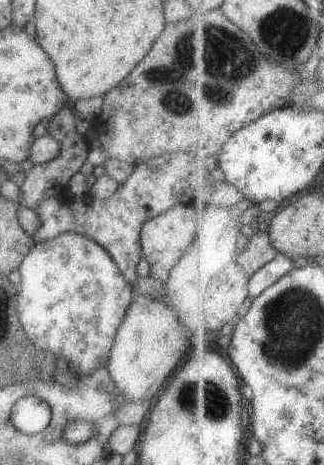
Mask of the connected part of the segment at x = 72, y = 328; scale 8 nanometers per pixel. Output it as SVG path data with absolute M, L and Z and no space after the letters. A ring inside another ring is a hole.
M68 232L65 234L57 235L55 238L38 242L32 248L32 251L28 252L28 255L24 258L24 261L19 265L18 271L21 275L21 283L18 287L18 311L20 311L20 323L24 325L30 341L39 347L41 350L47 351L49 354L62 356L68 365L72 364L73 368L78 374L91 374L92 370L95 370L100 364L107 365L107 361L110 355L110 350L114 341L116 328L119 327L124 314L127 312L128 306L132 303L135 296L134 289L129 281L121 274L118 264L112 259L112 256L95 240L89 238L84 234L75 234L74 232Z

